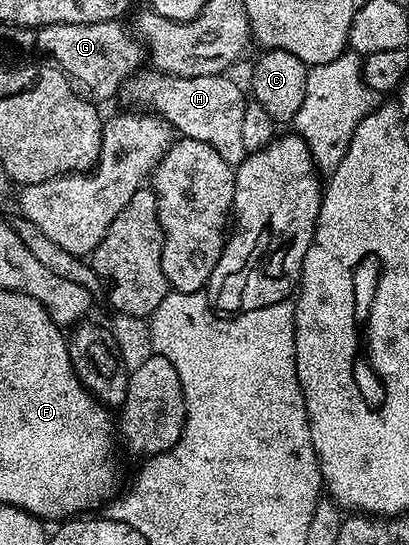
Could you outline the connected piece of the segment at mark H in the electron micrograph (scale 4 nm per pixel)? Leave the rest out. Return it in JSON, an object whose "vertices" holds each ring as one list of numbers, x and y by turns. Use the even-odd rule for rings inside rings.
{"vertices":[[141,69,122,84,118,99,132,109,147,109,165,119,173,132,194,141,206,141,218,149,222,161,239,165,245,157,242,145,242,113,246,95,227,74,206,77,178,77,165,71]]}

